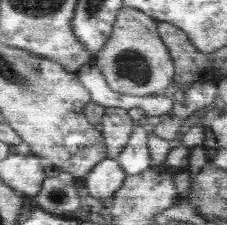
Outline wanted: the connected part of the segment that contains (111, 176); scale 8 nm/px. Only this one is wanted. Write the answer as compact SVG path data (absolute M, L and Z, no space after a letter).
M107 157L98 162L83 178L81 189L84 194L105 202L123 184L126 172L116 158Z

